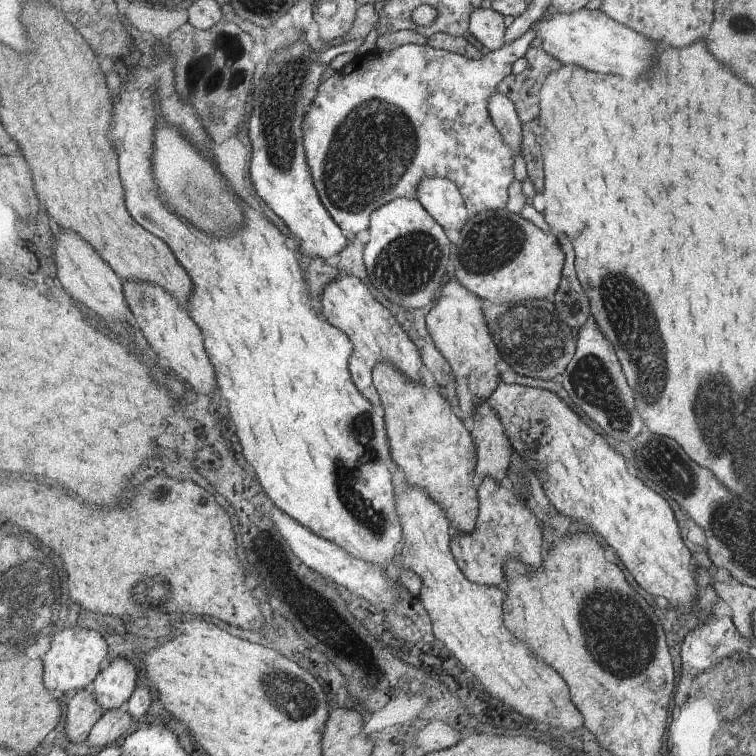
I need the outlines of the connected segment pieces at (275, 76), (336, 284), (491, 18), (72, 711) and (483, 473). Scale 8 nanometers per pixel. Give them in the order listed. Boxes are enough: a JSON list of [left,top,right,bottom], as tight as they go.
[[245,36,351,260],[317,271,423,406],[470,7,507,51],[66,688,104,742],[472,400,515,482]]

